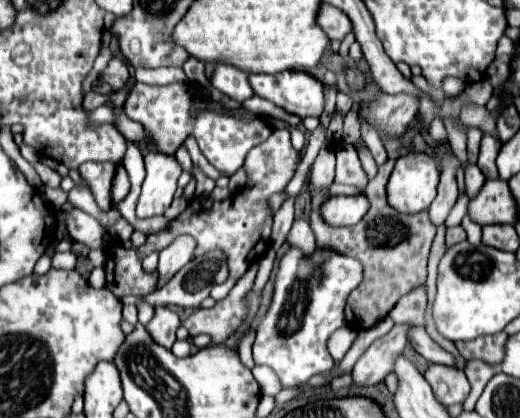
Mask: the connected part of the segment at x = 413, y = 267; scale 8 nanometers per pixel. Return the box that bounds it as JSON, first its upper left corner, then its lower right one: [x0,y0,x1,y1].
[311,159,435,329]

